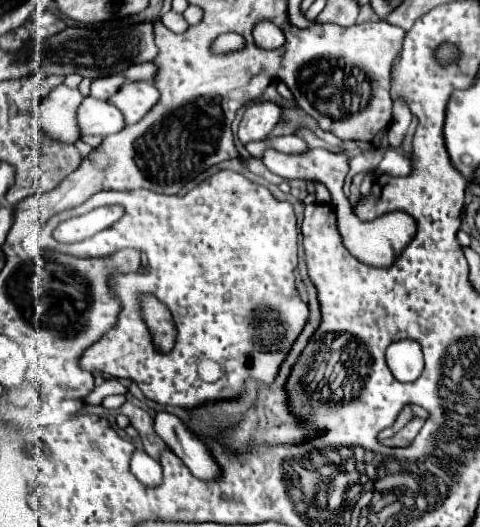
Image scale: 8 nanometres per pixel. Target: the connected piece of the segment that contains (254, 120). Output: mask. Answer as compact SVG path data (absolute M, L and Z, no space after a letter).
M258 100L246 108L244 118L238 126L238 138L245 140L266 140L272 128L282 120L282 106L270 100Z

